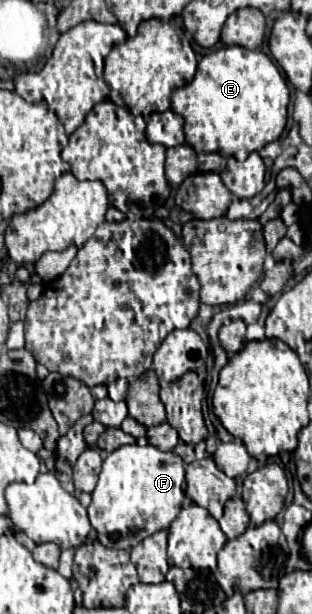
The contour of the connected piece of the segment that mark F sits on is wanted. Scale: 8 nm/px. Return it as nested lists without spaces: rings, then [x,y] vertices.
[[[124,445],[112,451],[100,471],[88,515],[98,533],[98,541],[110,549],[132,549],[148,535],[168,529],[178,517],[186,491],[185,463],[176,453],[160,451],[152,445]]]

